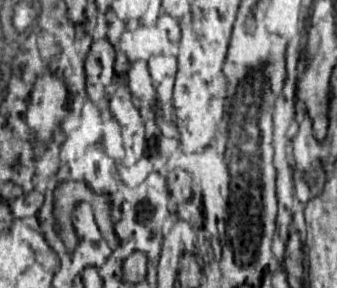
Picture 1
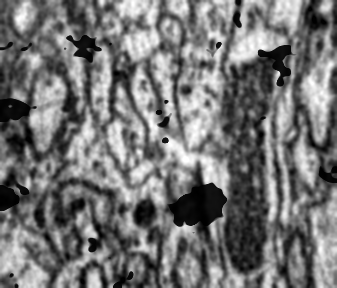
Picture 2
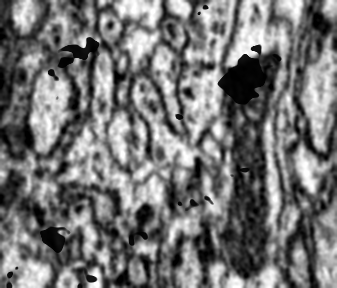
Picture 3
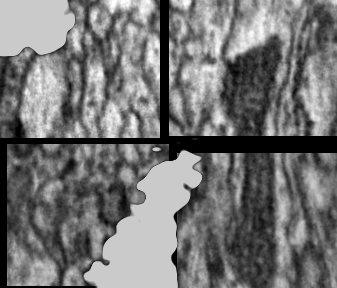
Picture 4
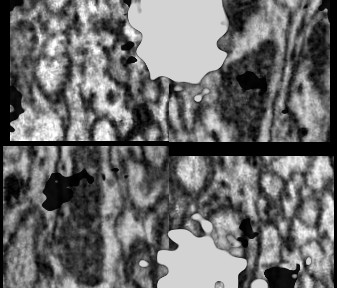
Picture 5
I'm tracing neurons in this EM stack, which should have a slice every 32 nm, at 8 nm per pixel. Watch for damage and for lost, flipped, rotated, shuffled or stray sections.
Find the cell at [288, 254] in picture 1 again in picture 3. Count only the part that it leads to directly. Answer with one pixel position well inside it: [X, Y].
[300, 263]

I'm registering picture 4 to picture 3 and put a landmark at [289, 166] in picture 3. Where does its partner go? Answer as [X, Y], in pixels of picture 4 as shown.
[297, 175]

